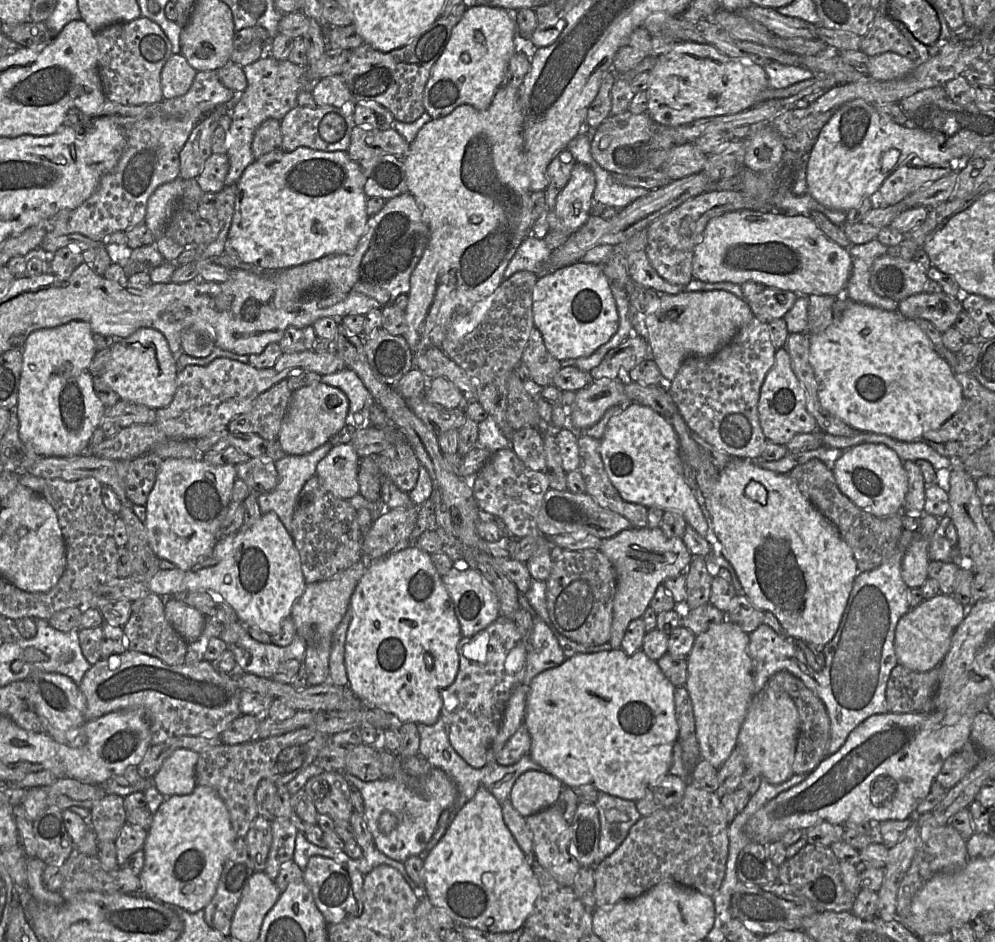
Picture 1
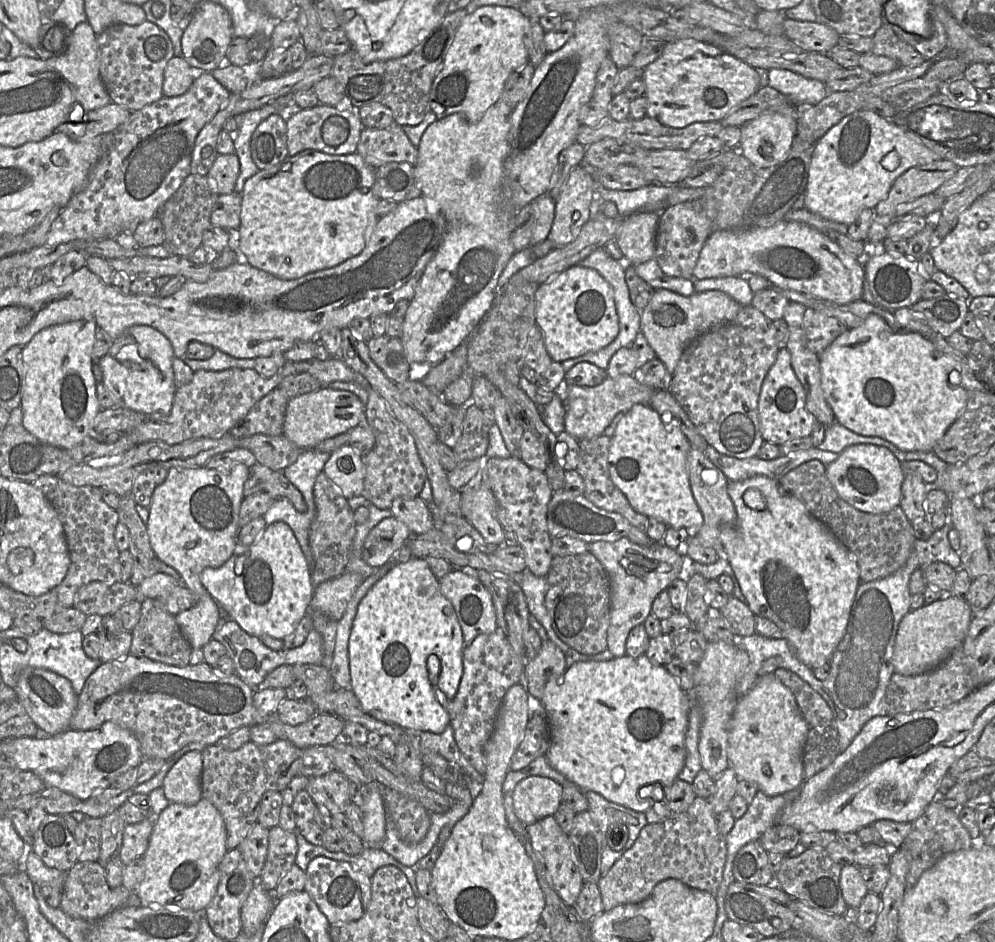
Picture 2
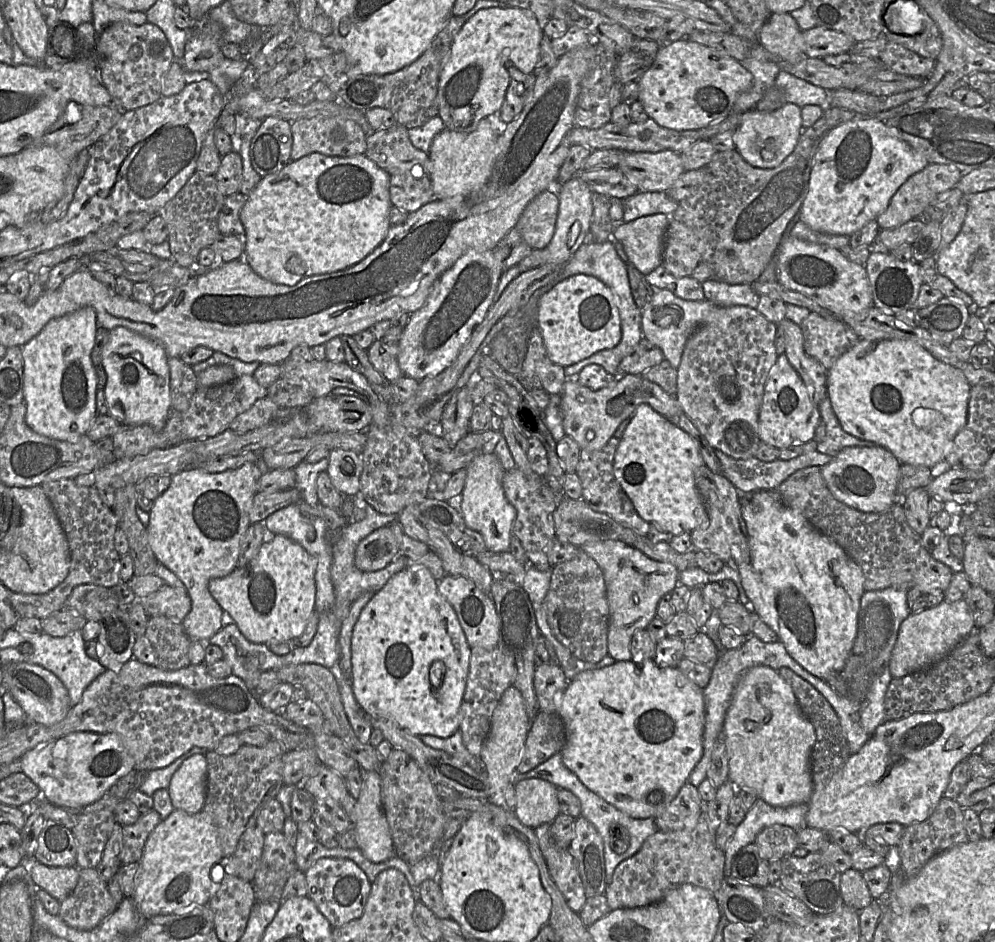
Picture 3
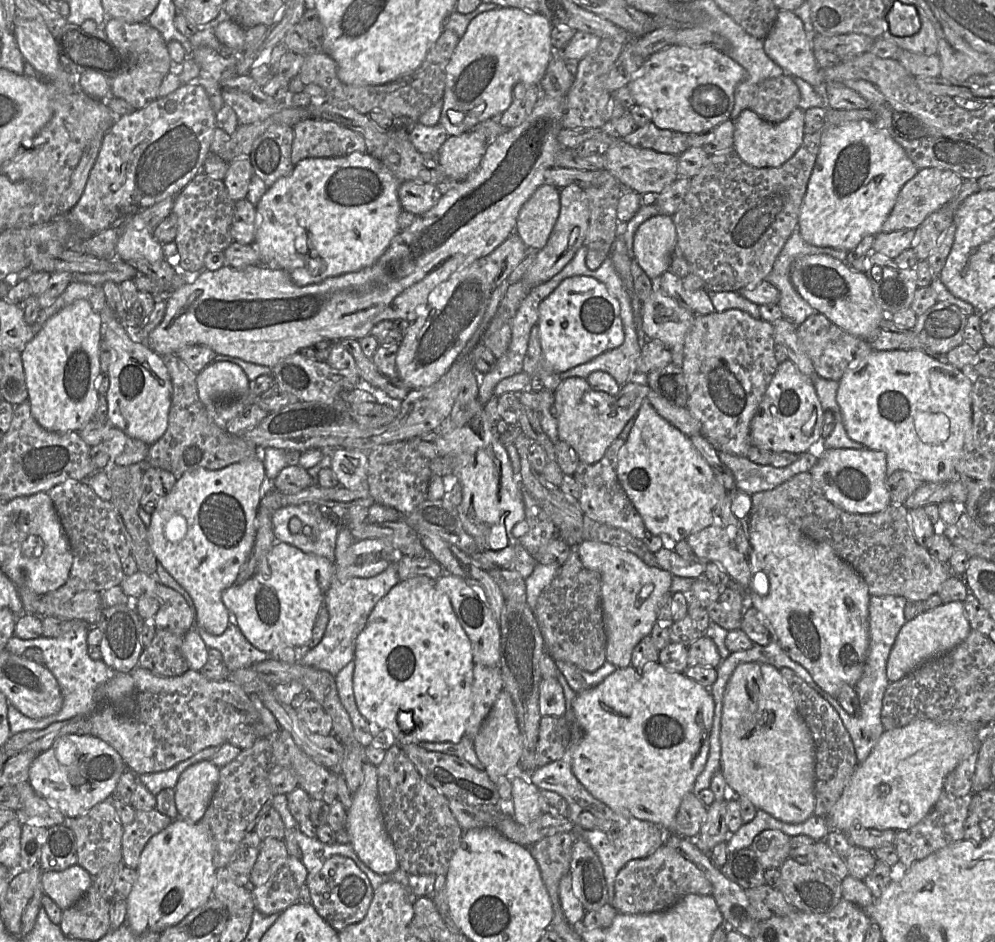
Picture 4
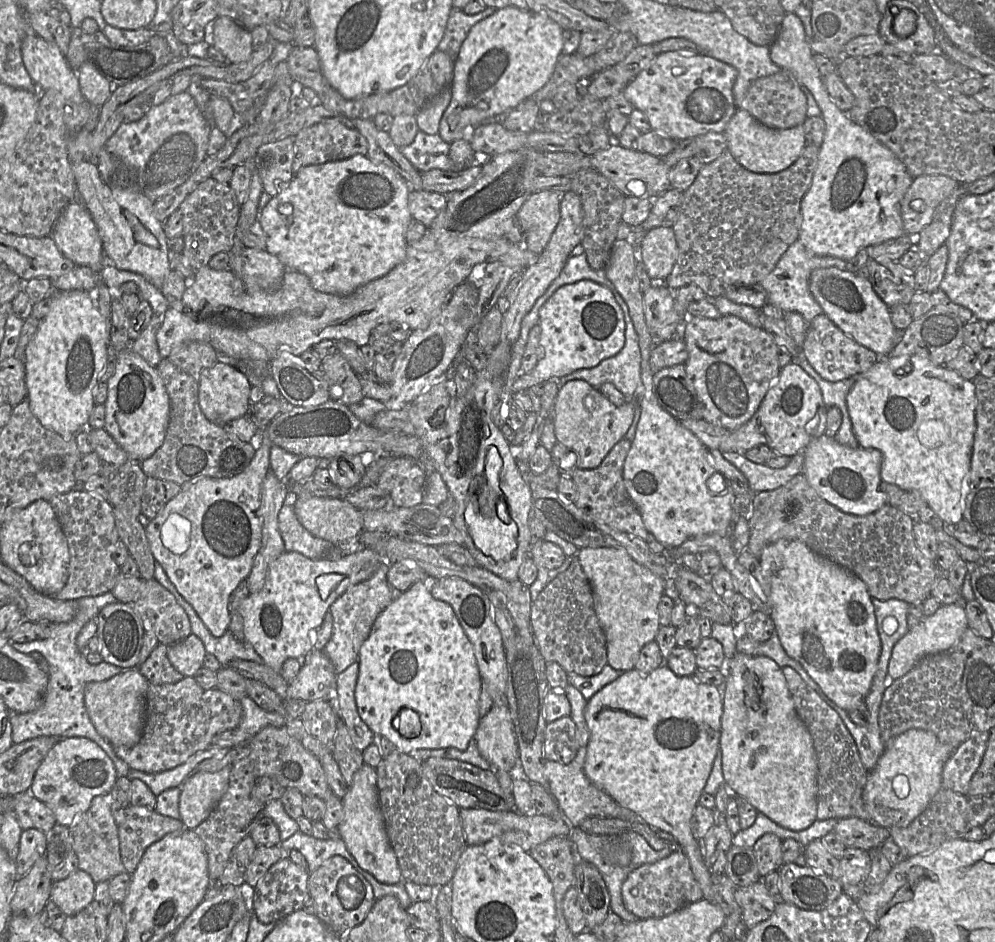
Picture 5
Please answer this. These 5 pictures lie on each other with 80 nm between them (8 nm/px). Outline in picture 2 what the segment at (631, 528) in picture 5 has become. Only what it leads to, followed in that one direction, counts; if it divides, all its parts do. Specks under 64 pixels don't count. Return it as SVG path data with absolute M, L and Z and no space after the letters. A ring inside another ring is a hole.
M598 437L579 441L579 464L576 471L585 484L584 496L595 506L609 512L616 512L625 517L633 526L644 533L649 528L649 518L633 509L623 492L613 483L608 466L608 454L611 437Z

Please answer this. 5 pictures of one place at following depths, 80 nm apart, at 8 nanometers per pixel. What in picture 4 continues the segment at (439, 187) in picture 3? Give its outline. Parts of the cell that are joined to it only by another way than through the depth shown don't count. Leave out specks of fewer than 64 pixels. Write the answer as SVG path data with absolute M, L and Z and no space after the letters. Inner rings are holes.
M471 130L459 136L449 136L438 151L437 162L450 183L459 183L478 169L486 149L483 132Z

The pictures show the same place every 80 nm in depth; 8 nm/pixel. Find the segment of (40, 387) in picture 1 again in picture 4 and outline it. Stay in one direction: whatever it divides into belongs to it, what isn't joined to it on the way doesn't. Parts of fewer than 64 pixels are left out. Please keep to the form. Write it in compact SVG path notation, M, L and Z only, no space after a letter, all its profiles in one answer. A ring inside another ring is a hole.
M79 299L49 318L38 334L21 350L30 412L45 430L57 433L79 432L93 420L99 398L95 380L101 373L102 324L100 313L87 300Z

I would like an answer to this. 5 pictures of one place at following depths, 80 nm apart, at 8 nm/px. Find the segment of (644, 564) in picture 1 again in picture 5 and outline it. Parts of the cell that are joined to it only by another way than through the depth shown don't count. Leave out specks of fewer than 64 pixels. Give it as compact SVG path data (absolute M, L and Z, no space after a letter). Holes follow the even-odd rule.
M614 547L579 548L577 557L590 583L594 610L606 636L607 664L621 671L634 669L640 650L645 644L655 640L661 626L658 604L664 595L665 579L637 563L624 549Z

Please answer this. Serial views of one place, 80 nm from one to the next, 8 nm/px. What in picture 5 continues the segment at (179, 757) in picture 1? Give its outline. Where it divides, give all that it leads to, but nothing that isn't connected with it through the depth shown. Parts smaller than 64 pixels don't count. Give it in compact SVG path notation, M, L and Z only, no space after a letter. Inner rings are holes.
M232 764L217 772L196 772L181 785L179 812L185 828L195 829L228 789Z

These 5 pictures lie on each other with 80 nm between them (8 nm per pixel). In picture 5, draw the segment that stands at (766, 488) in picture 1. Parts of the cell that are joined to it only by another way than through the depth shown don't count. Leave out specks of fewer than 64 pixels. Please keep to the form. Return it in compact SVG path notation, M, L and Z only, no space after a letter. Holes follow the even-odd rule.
M780 539L769 544L762 551L759 557L759 563L761 565L762 574L770 586L770 596L767 596L766 601L766 613L773 620L775 630L786 653L802 665L805 671L821 687L822 691L829 697L829 699L831 699L840 708L845 710L847 713L858 709L860 705L864 704L864 699L870 690L881 652L881 640L877 630L872 597L869 594L865 582L850 570L813 552L803 542L797 540Z

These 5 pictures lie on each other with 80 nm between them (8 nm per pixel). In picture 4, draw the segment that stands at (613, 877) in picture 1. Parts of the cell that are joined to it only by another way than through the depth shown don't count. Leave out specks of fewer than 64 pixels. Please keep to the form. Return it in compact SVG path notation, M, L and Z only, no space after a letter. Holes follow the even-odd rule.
M663 844L648 857L629 861L618 872L611 906L624 914L656 913L672 907L688 894L712 895L712 884L695 864Z

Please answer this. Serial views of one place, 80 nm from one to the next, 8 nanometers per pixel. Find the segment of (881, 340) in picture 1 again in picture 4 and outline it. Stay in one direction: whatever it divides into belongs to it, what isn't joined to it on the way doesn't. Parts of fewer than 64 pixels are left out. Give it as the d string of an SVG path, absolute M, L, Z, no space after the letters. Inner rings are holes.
M874 350L861 361L852 363L839 380L839 387L836 393L836 401L840 407L843 425L847 435L854 441L863 444L871 450L880 450L886 454L886 473L889 477L897 470L910 472L915 479L924 483L942 483L960 480L957 472L957 463L962 457L965 439L972 428L972 381L958 368L947 362L945 356L932 357L921 350ZM919 412L943 413L950 420L950 435L948 439L939 445L924 443L918 436L914 427L916 415Z

